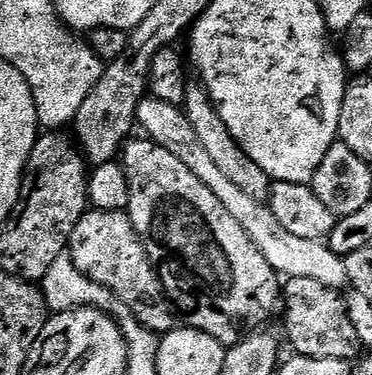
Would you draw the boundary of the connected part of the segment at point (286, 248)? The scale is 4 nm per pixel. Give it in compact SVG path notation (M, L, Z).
M147 97L140 101L138 106L137 126L144 130L145 138L154 142L157 147L168 149L168 153L173 153L181 163L186 166L188 173L196 173L208 189L212 189L213 195L232 213L232 217L240 224L240 229L248 233L248 237L264 253L268 265L278 272L279 276L286 279L311 279L320 281L320 285L331 287L336 292L341 292L349 284L348 269L346 260L341 255L332 253L332 249L327 247L320 239L301 239L292 237L288 229L276 221L272 209L263 200L256 197L248 197L248 193L243 193L237 185L230 180L223 171L214 164L208 149L204 149L200 137L196 137L196 129L192 129L192 124L188 122L185 110L176 105L168 105L168 101L160 101L153 97Z

